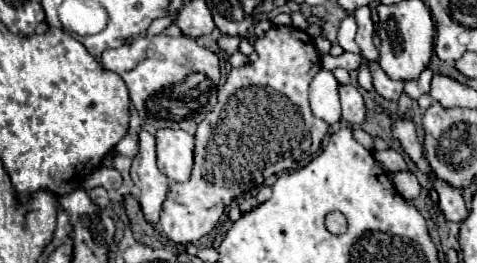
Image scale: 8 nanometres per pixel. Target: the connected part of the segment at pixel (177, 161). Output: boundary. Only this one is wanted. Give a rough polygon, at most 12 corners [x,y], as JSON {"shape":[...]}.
{"shape":[[157,130],[157,164],[187,182],[195,140],[185,130]]}

